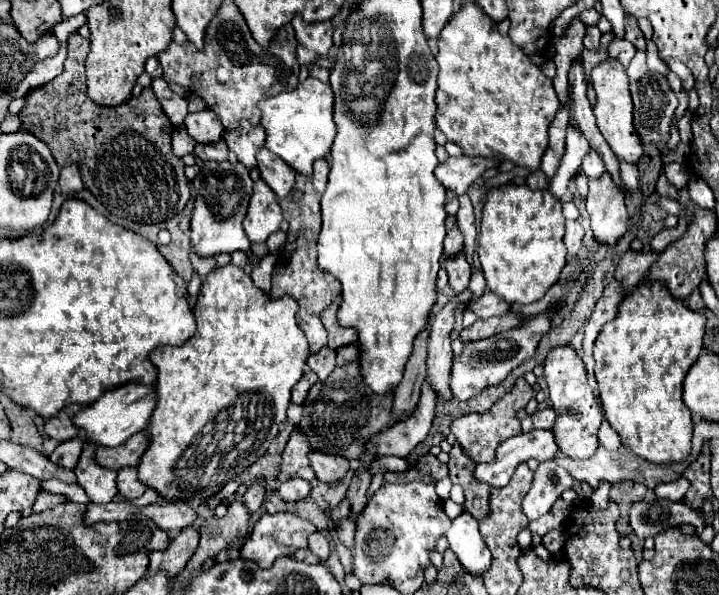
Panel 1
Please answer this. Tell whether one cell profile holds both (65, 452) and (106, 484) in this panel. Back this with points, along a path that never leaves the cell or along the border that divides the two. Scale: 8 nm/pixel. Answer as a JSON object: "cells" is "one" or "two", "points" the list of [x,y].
{"cells":"two","points":[[73,470],[76,468],[76,465],[78,464],[78,459],[82,454],[85,442]]}

